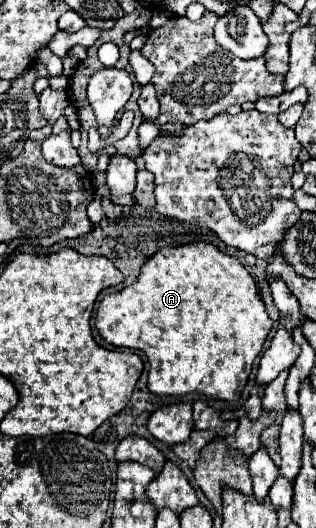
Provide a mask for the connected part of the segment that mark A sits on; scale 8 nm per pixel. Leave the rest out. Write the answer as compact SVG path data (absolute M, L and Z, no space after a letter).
M189 243L159 249L141 267L141 275L133 285L105 295L97 309L95 325L107 343L145 351L151 365L147 381L151 393L187 395L199 391L207 397L235 403L273 321L267 315L255 279L235 257L221 253L211 243Z

